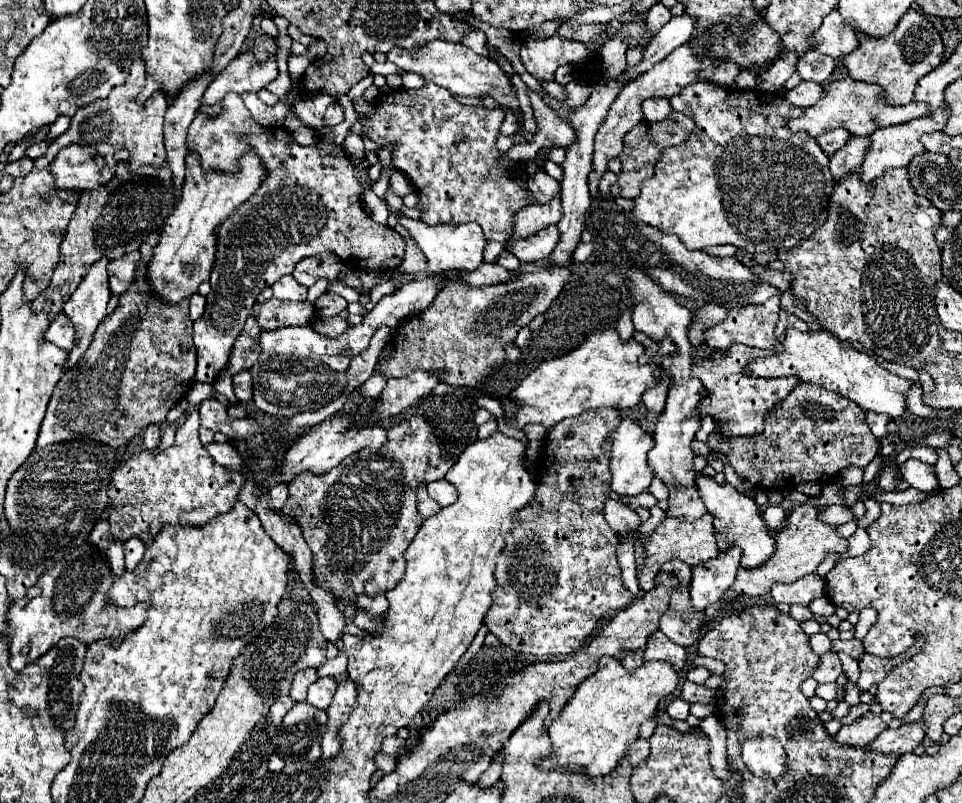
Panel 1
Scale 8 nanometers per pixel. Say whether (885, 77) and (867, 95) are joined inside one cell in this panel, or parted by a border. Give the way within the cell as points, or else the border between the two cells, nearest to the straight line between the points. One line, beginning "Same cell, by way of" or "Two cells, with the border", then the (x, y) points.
Two cells, with the border (848, 77), (859, 82), (866, 82), (870, 85), (879, 85), (880, 89), (882, 89), (883, 98), (892, 105), (907, 105), (915, 100)

